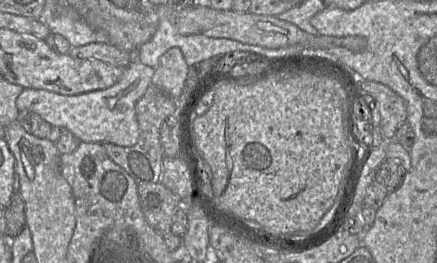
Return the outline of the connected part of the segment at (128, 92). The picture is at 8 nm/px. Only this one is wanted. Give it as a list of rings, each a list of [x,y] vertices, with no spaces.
[[[141,62],[130,63],[113,86],[77,95],[61,95],[43,89],[24,88],[16,99],[16,107],[19,112],[32,111],[38,114],[51,126],[68,129],[81,142],[131,147],[138,142],[140,135],[135,105],[151,85],[154,72],[155,68]]]

